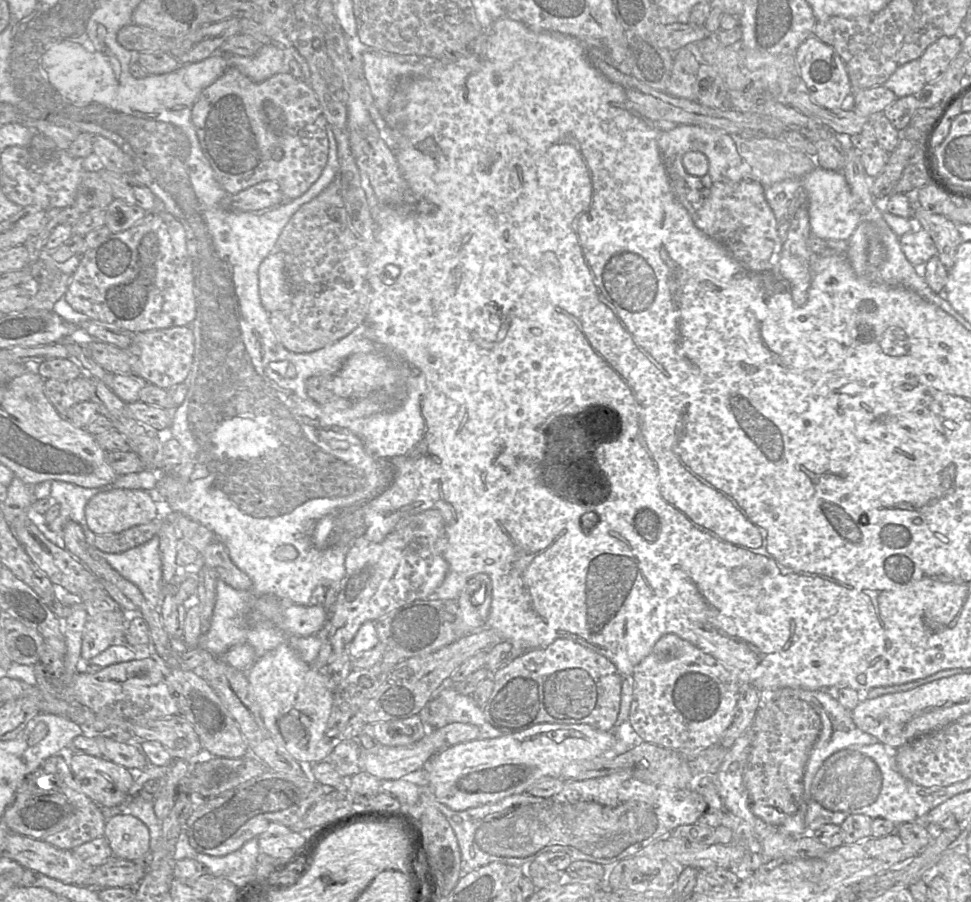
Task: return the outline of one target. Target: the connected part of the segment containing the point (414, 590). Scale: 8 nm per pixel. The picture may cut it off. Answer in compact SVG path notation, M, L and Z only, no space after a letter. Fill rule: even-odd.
M437 509L403 519L381 541L370 541L363 537L355 539L347 549L345 574L339 584L329 620L318 634L321 647L311 665L323 670L330 656L348 650L363 623L376 621L403 605L433 596L448 572L445 547L445 521Z

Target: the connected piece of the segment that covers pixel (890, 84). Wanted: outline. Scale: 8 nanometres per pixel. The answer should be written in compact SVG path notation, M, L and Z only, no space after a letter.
M919 59L899 65L883 84L883 86L893 91L897 98L917 95L925 85L926 81L921 73Z

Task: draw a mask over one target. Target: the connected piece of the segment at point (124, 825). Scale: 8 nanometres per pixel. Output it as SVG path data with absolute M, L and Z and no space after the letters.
M120 813L106 820L104 837L108 841L113 856L138 861L148 869L150 835L147 826L138 818Z

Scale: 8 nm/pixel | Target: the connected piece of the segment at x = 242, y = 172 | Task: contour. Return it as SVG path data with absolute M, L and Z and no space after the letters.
M233 67L228 68L215 82L200 93L192 108L192 123L195 127L204 155L213 169L215 179L228 194L234 195L260 182L273 180L281 187L286 200L292 200L301 196L310 188L310 186L319 178L327 162L329 148L326 130L327 121L323 114L320 102L308 83L295 78L290 73L278 73L262 82L255 82L242 74L238 69Z

